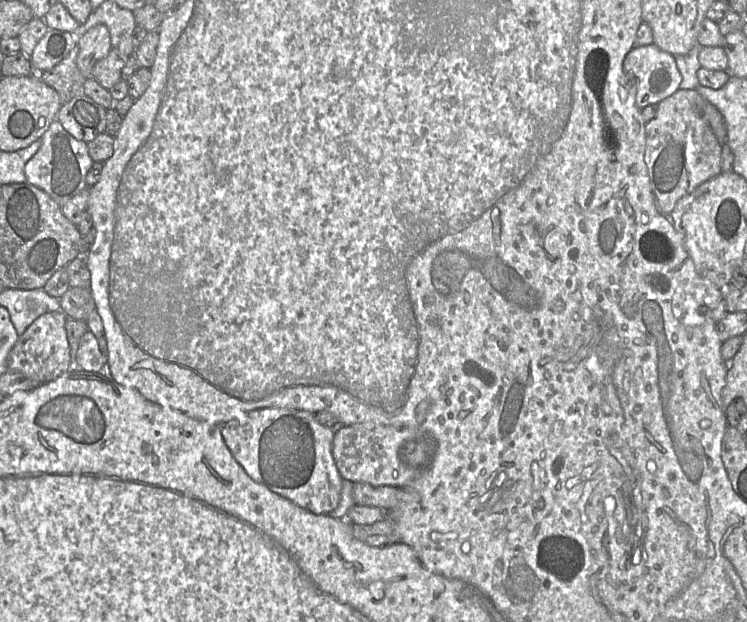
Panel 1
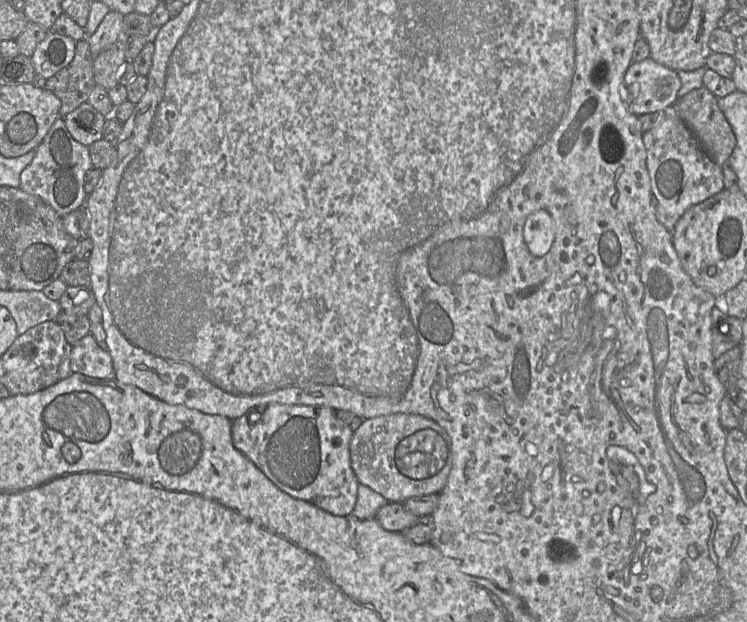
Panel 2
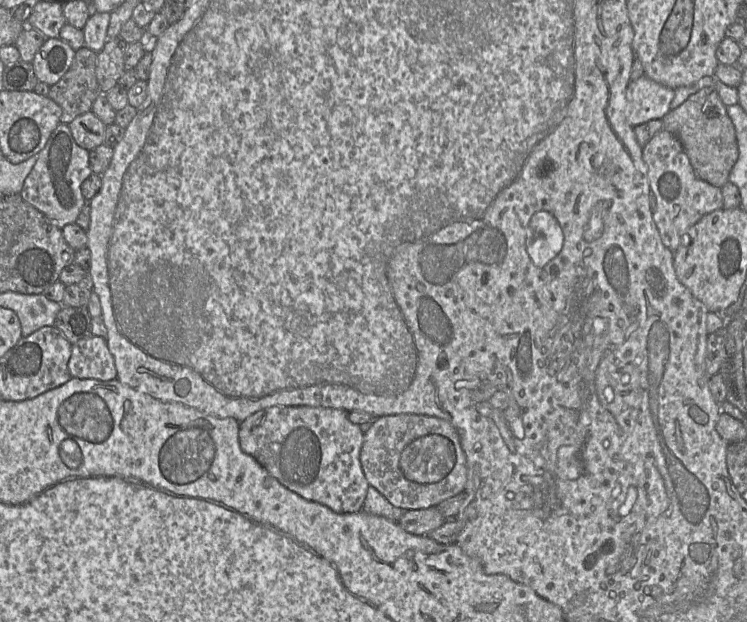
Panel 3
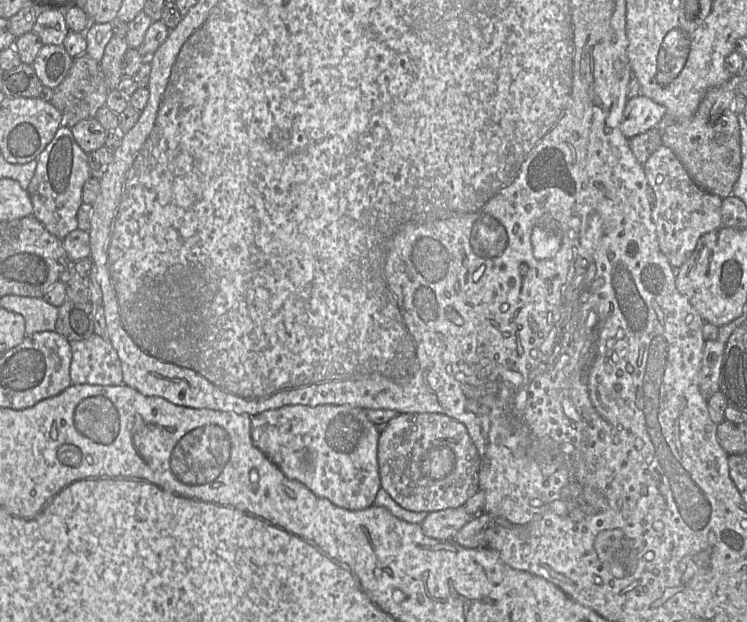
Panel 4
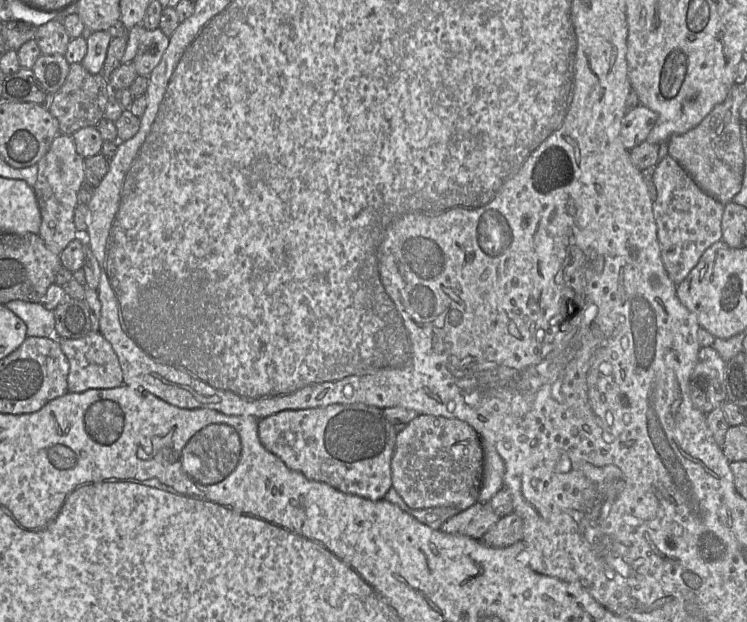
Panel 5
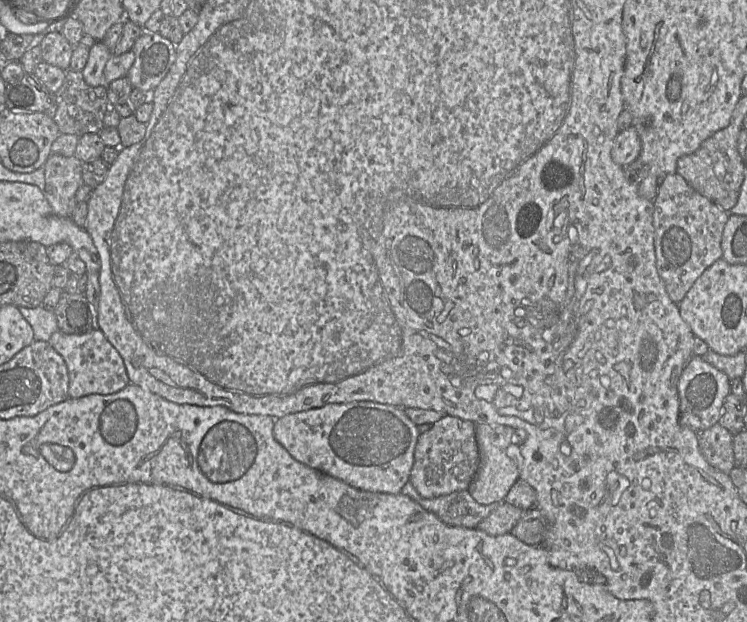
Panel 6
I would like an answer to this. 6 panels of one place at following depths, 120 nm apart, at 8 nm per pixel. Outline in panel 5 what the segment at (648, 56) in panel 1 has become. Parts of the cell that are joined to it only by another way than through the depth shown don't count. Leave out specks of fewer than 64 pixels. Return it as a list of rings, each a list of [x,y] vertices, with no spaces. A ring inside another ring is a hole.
[[[641,104],[626,112],[620,130],[620,137],[624,147],[630,151],[646,141],[656,121],[657,114]]]

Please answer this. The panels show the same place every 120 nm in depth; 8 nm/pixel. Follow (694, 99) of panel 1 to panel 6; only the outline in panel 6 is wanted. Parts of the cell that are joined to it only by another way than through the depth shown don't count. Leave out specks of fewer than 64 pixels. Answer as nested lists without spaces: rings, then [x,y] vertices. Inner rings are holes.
[[[677,172],[665,176],[653,203],[657,271],[670,299],[679,304],[697,278],[722,258],[722,233],[730,214],[693,189]]]

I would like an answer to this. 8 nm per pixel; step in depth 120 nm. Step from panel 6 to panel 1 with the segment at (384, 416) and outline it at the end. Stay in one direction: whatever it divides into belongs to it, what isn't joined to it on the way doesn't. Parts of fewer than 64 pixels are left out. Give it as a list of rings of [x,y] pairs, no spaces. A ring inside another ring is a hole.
[[[261,408],[220,424],[220,427],[233,457],[254,481],[314,514],[329,514],[337,508],[343,478],[332,454],[335,432],[320,424],[314,413]]]

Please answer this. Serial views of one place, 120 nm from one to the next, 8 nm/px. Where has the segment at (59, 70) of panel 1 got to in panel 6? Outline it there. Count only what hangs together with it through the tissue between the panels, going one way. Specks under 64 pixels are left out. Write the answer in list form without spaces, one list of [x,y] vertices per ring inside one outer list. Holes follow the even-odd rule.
[[[67,70],[64,82],[55,95],[54,122],[60,134],[81,137],[84,134],[98,134],[104,128],[104,116],[111,107],[107,97],[107,88],[103,85],[90,86],[83,77],[82,71]]]

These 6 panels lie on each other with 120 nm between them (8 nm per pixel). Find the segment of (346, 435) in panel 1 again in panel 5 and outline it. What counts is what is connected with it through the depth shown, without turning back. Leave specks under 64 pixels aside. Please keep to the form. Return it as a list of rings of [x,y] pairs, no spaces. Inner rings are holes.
[[[419,414],[405,426],[399,427],[391,460],[392,487],[398,492],[399,496],[410,508],[425,509],[439,506],[451,506],[463,511],[478,501],[480,486],[482,483],[483,466],[484,450],[482,448],[480,437],[468,423],[456,418]]]

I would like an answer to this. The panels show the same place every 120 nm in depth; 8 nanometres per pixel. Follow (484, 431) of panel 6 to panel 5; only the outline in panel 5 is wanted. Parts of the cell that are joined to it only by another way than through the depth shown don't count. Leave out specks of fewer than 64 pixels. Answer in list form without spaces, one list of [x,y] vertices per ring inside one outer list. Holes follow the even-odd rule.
[[[480,438],[484,450],[484,466],[478,502],[487,503],[503,487],[505,463],[494,441]]]

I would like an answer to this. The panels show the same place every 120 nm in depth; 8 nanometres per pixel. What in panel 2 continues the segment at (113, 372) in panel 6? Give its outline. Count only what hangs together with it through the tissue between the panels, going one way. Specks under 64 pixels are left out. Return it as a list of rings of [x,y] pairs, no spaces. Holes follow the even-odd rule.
[[[90,333],[73,345],[71,370],[94,378],[113,378],[110,353],[102,349]]]

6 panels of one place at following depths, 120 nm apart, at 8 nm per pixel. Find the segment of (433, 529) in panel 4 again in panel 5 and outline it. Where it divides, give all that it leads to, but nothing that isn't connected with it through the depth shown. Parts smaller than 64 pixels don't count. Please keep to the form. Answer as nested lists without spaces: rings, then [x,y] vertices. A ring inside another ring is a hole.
[[[476,502],[467,509],[449,518],[439,528],[444,533],[481,539],[496,524],[501,516],[493,511],[489,502]]]

